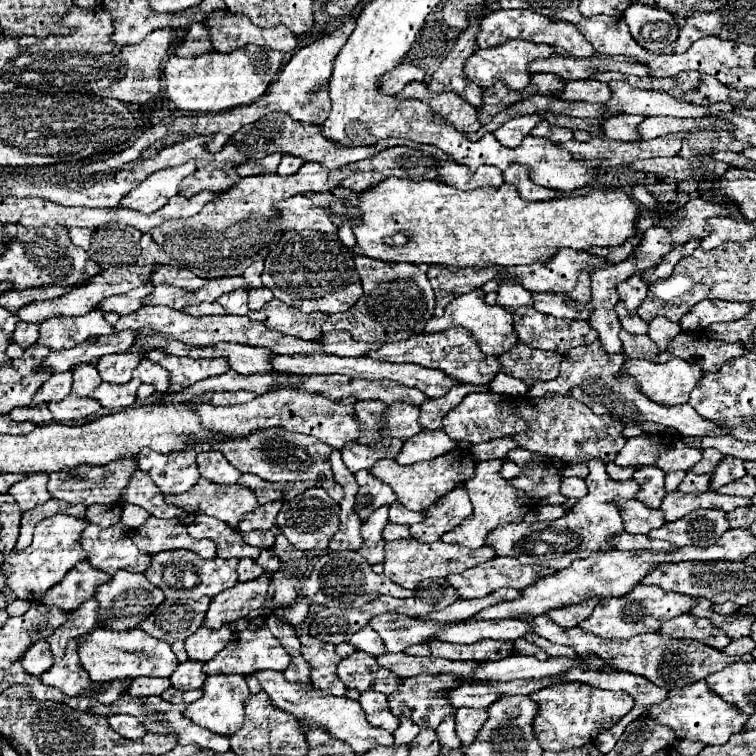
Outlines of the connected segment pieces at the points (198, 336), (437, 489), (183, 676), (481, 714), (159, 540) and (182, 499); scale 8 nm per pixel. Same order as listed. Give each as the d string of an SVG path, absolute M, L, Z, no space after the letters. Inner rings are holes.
M141 306L137 312L121 316L119 322L115 324L117 330L139 330L139 328L149 328L153 332L159 332L163 336L169 336L173 340L179 340L183 344L189 346L213 346L219 342L237 342L237 344L247 344L247 346L261 346L261 348L269 348L273 354L323 354L321 344L315 342L305 342L305 340L297 340L293 336L285 336L281 332L273 332L267 330L263 324L257 324L253 320L249 320L249 316L233 316L233 314L225 314L225 316L189 316L181 310L173 310L173 308L165 308L165 306Z
M455 448L453 452L447 452L445 456L439 456L435 460L415 462L415 464L409 464L409 466L401 466L395 460L379 460L371 468L371 472L381 482L385 482L385 484L389 484L393 488L393 492L397 494L397 500L403 506L407 506L409 510L421 512L421 510L427 510L429 506L433 506L437 500L441 500L441 496L449 494L453 488L459 488L469 478L473 478L475 464L477 464L477 460L473 458L473 454L469 450Z
M187 660L183 664L177 666L177 670L169 676L171 686L173 688L181 688L181 690L193 690L193 688L201 688L205 682L205 674L203 674L203 664L201 662L193 662Z
M459 708L457 714L455 714L455 724L457 724L457 736L461 738L463 746L469 746L477 732L481 730L481 726L485 724L487 720L487 710L481 708L481 710L475 710L475 708Z
M151 516L133 532L133 542L145 554L157 554L163 550L193 550L201 558L215 556L215 544L211 540L193 540L187 534L187 528L177 524L175 520L163 520Z
M201 478L189 492L181 496L165 496L165 502L189 514L215 516L231 528L237 528L241 516L253 512L259 504L249 488L239 484L219 486Z

